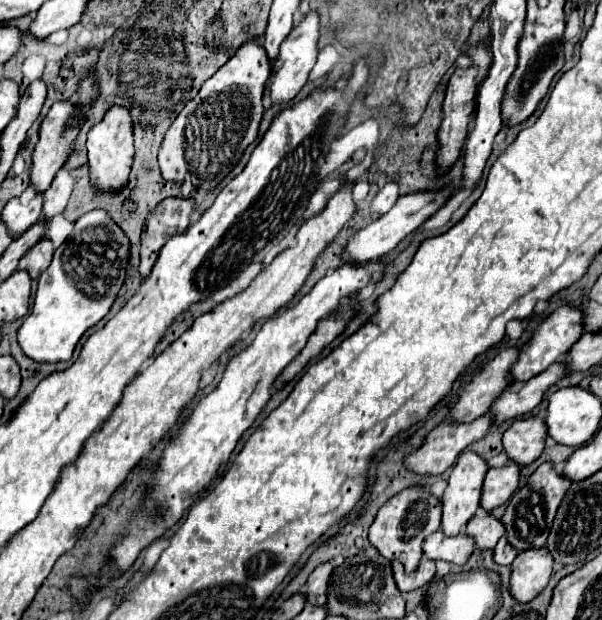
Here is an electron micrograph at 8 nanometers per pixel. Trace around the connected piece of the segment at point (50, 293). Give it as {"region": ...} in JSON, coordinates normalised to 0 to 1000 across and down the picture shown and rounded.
{"region":[[[163,335],[133,348],[123,358],[123,371],[113,381],[113,387],[90,406],[86,426],[66,445],[56,497],[30,532],[30,555],[37,558],[43,574],[50,574],[60,584],[116,581],[133,542],[183,503],[183,494],[193,484],[203,465],[203,455],[209,448],[213,423],[216,423],[216,387],[206,377],[206,371],[196,368],[196,361],[183,352],[176,339]]]}

